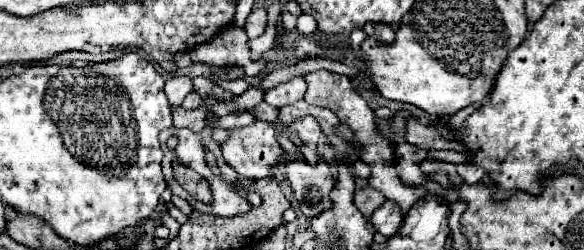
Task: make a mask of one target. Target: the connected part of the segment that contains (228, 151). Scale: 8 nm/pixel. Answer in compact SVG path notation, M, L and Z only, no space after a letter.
M261 120L231 128L227 140L221 142L221 152L225 162L247 180L269 176L283 154L273 126Z

